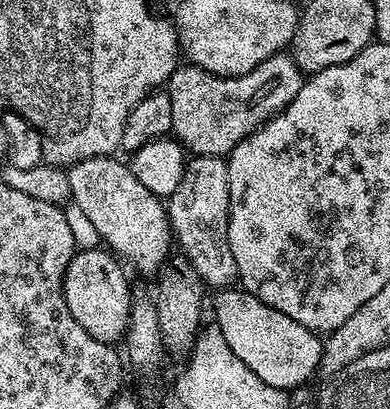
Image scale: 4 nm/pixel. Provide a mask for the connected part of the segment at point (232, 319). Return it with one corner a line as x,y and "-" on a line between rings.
241,287
223,288
217,295
213,320
224,331
232,355
240,359
261,381
277,389
294,391
310,374
318,373
322,364
322,346
319,334
306,329
296,319
288,319
280,311
268,307

